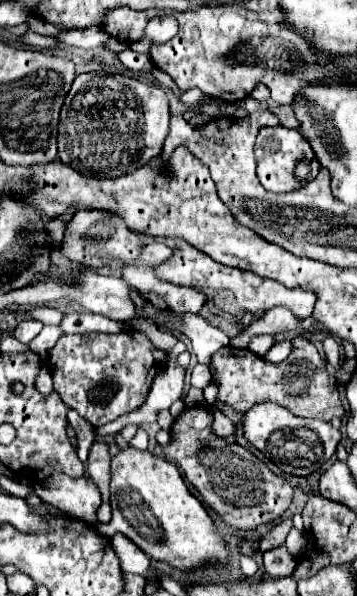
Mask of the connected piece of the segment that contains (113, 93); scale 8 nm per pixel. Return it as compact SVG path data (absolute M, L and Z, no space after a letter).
M108 72L80 74L74 78L72 88L66 94L66 100L60 112L58 158L62 164L70 164L70 168L74 168L76 172L82 172L82 176L118 178L142 168L162 152L164 140L170 132L168 124L170 124L168 96L160 86L144 84L124 74L108 74Z

